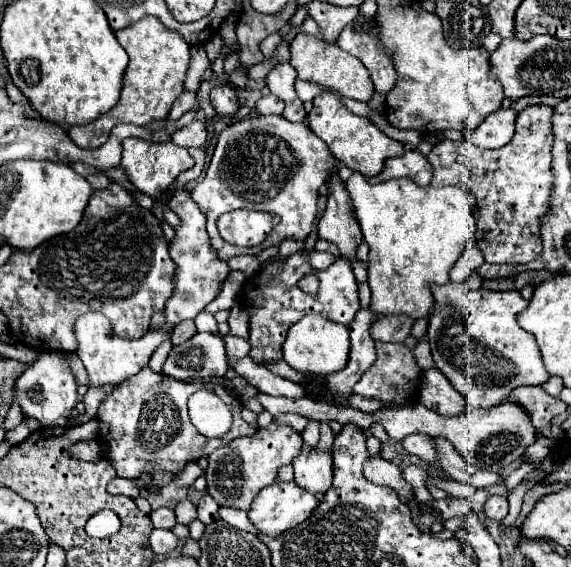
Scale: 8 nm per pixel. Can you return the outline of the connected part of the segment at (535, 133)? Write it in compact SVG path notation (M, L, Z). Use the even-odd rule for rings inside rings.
M529 105L517 113L513 139L505 147L481 149L467 139L443 139L427 157L433 165L433 187L455 185L473 193L473 217L477 221L473 243L481 249L487 263L529 263L543 251L539 231L543 217L549 213L549 195L553 189L551 115L553 107L549 105Z

